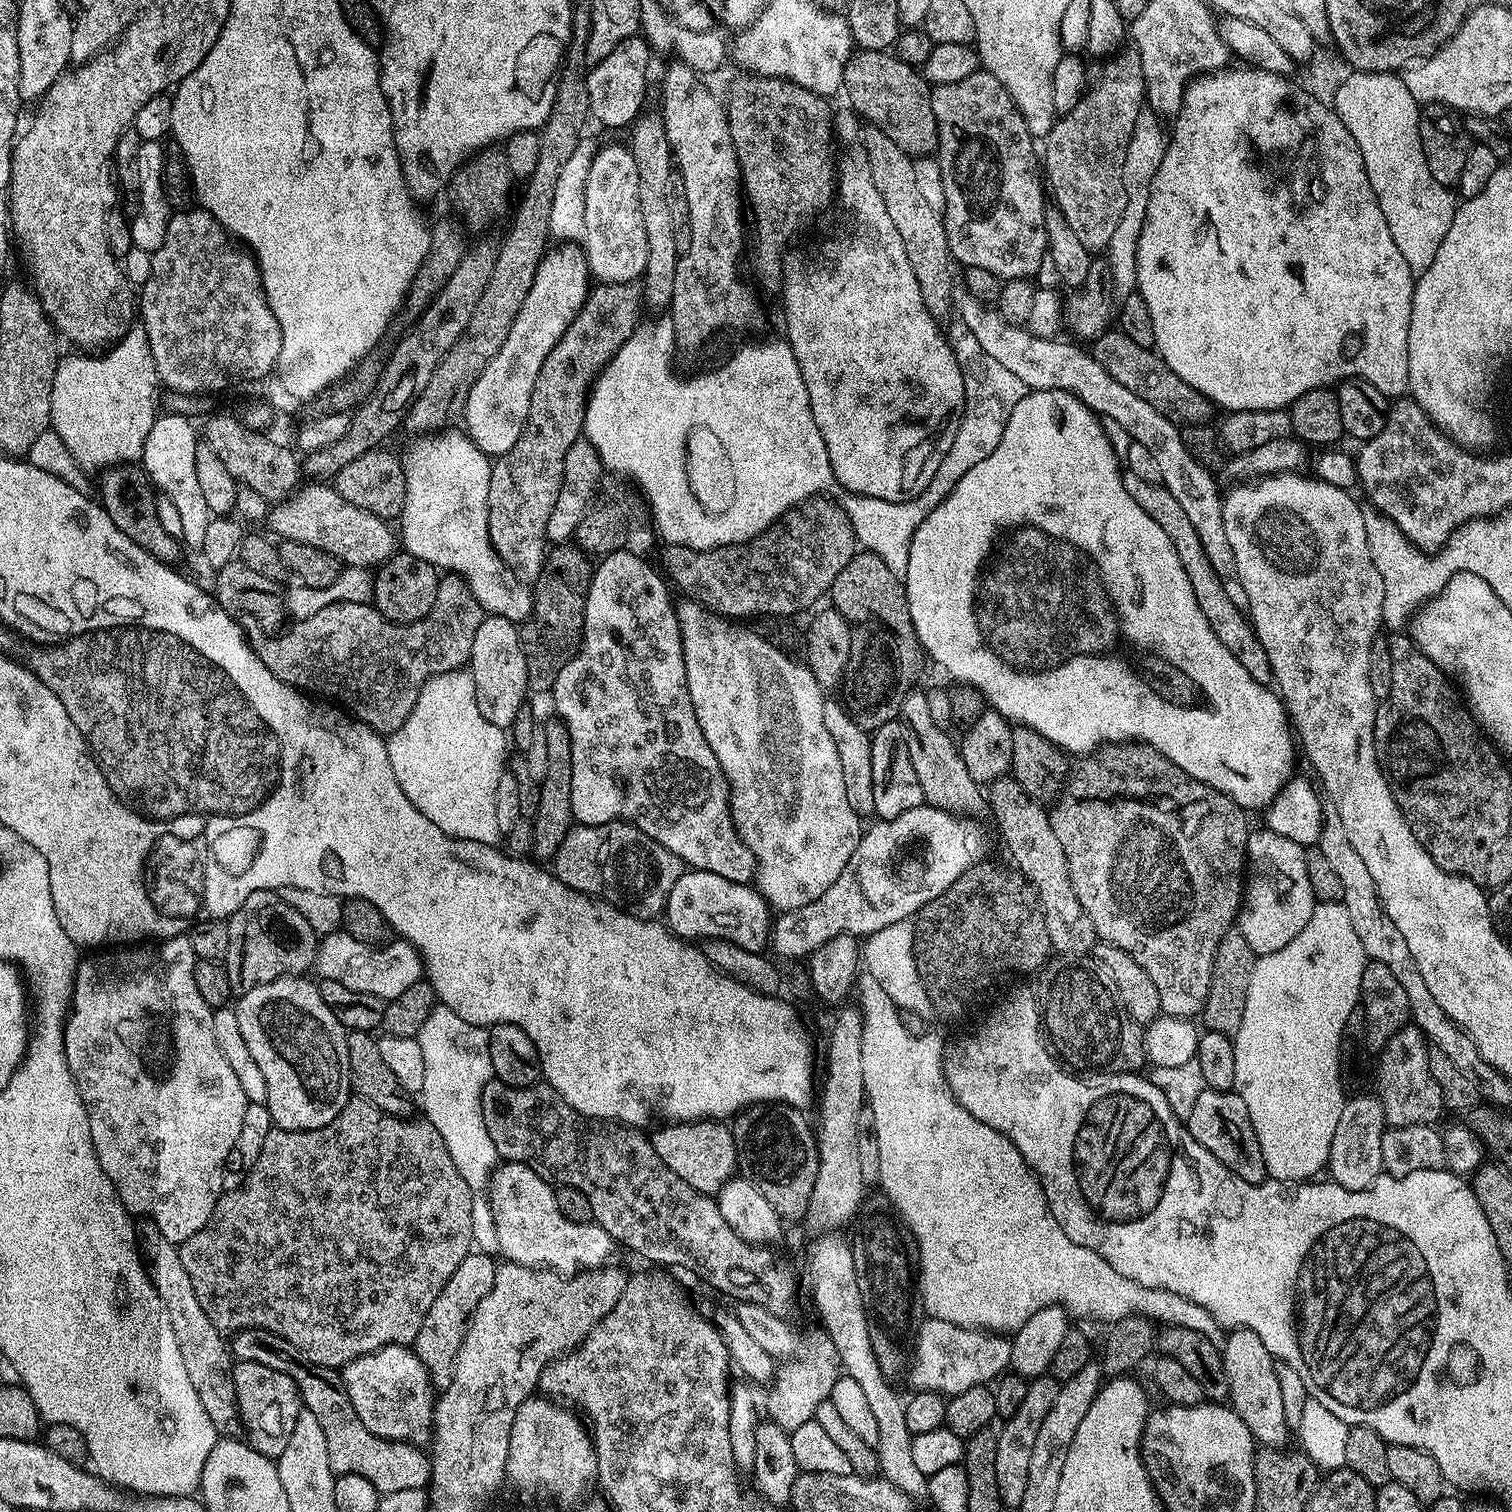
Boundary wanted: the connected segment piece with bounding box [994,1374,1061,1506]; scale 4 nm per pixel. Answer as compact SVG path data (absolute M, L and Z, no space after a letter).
M1050 1374L1035 1377L1029 1383L1026 1398L1022 1398L1022 1406L1018 1406L1018 1410L1014 1410L1014 1414L1003 1421L998 1438L998 1455L994 1457L994 1475L998 1477L1001 1505L1018 1505L1022 1502L1022 1494L1026 1494L1026 1477L1030 1474L1030 1457L1034 1455L1038 1429L1046 1419L1046 1414L1050 1414L1050 1406L1054 1406L1060 1386L1061 1381Z

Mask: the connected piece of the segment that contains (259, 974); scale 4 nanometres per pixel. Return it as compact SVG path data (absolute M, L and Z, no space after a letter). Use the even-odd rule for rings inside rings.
M267 888L250 894L226 923L230 934L226 967L233 997L244 996L254 990L254 986L274 982L283 976L307 973L307 968L309 971L316 963L318 933L294 906L280 897L279 891Z

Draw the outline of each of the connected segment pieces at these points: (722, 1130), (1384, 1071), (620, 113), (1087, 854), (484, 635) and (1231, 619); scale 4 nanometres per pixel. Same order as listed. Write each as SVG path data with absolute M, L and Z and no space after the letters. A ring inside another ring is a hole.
M694 1120L691 1122L668 1122L650 1139L658 1158L682 1178L694 1190L709 1194L719 1193L720 1189L733 1179L736 1167L736 1147L731 1127L719 1120Z
M1406 1026L1388 1040L1383 1052L1379 1053L1380 1069L1375 1069L1374 1080L1380 1087L1378 1099L1384 1107L1384 1119L1393 1128L1398 1126L1435 1125L1436 1119L1446 1112L1442 1098L1442 1086L1434 1082L1430 1074L1428 1057L1429 1041L1423 1032L1415 1026Z
M637 34L618 42L618 46L614 46L614 50L602 58L602 62L591 65L592 73L587 73L586 87L591 119L595 123L597 120L608 128L624 128L640 116L638 114L644 108L644 95L648 92L648 63L652 58L652 48L642 35Z
M1109 742L1085 755L1080 765L1071 769L1058 799L1051 805L1050 815L1054 838L1058 838L1066 862L1070 866L1070 882L1074 882L1075 903L1086 910L1090 922L1094 926L1097 937L1105 944L1126 950L1146 974L1150 974L1154 986L1158 986L1160 1011L1166 1016L1182 1016L1196 1018L1203 1013L1204 1003L1210 994L1212 967L1218 946L1229 928L1237 923L1244 886L1246 883L1246 857L1248 855L1249 813L1226 794L1214 790L1206 782L1198 782L1186 774L1170 758L1166 758L1158 750L1140 742Z
M499 614L485 615L483 622L478 626L478 634L474 634L470 671L476 691L478 710L482 714L482 718L486 718L486 722L499 728L511 729L514 718L518 714L518 706L525 699L524 691L528 686L530 688L530 666L526 662L526 654L523 653L519 640L519 631L513 621L507 620L505 616Z
M1129 470L1123 473L1123 477L1126 494L1130 494L1130 498L1134 498L1134 502L1138 502L1138 506L1142 506L1142 510L1146 510L1146 514L1150 514L1150 518L1154 518L1162 530L1166 530L1166 538L1174 542L1174 550L1178 550L1178 558L1182 558L1182 566L1194 586L1194 598L1198 598L1198 606L1202 606L1202 614L1206 614L1206 622L1210 622L1210 630L1214 630L1214 634L1218 634L1222 641L1222 646L1226 646L1226 650L1230 650L1230 654L1234 654L1234 658L1246 666L1246 674L1250 674L1250 678L1260 684L1271 685L1273 678L1270 658L1266 658L1266 650L1262 650L1262 642L1258 642L1251 619L1226 596L1220 578L1214 574L1202 550L1202 542L1198 542L1198 534L1194 534L1194 526L1190 526L1190 518L1186 518L1186 510L1178 506L1174 494L1170 494L1170 490L1166 490L1163 484L1143 481Z

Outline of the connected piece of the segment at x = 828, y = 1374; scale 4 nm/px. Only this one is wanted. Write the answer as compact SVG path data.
M820 1334L817 1340L810 1341L801 1360L791 1360L784 1362L789 1364L784 1364L781 1368L779 1365L775 1369L767 1389L767 1419L789 1434L815 1417L820 1403L831 1397L836 1377L842 1372L841 1362L834 1350L834 1342L827 1334Z

